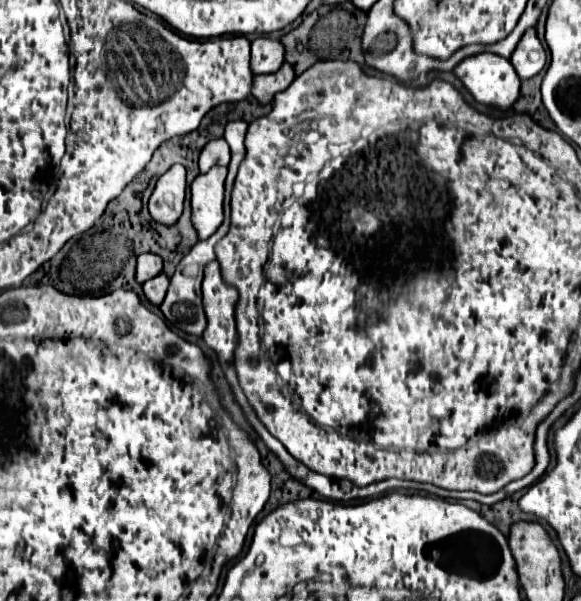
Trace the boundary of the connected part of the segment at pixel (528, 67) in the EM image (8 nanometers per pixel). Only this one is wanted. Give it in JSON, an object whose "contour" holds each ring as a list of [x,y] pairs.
{"contour":[[[528,28],[524,32],[514,54],[510,56],[510,62],[512,62],[512,66],[516,68],[516,72],[522,80],[536,76],[544,68],[546,52],[544,52],[534,28]]]}

